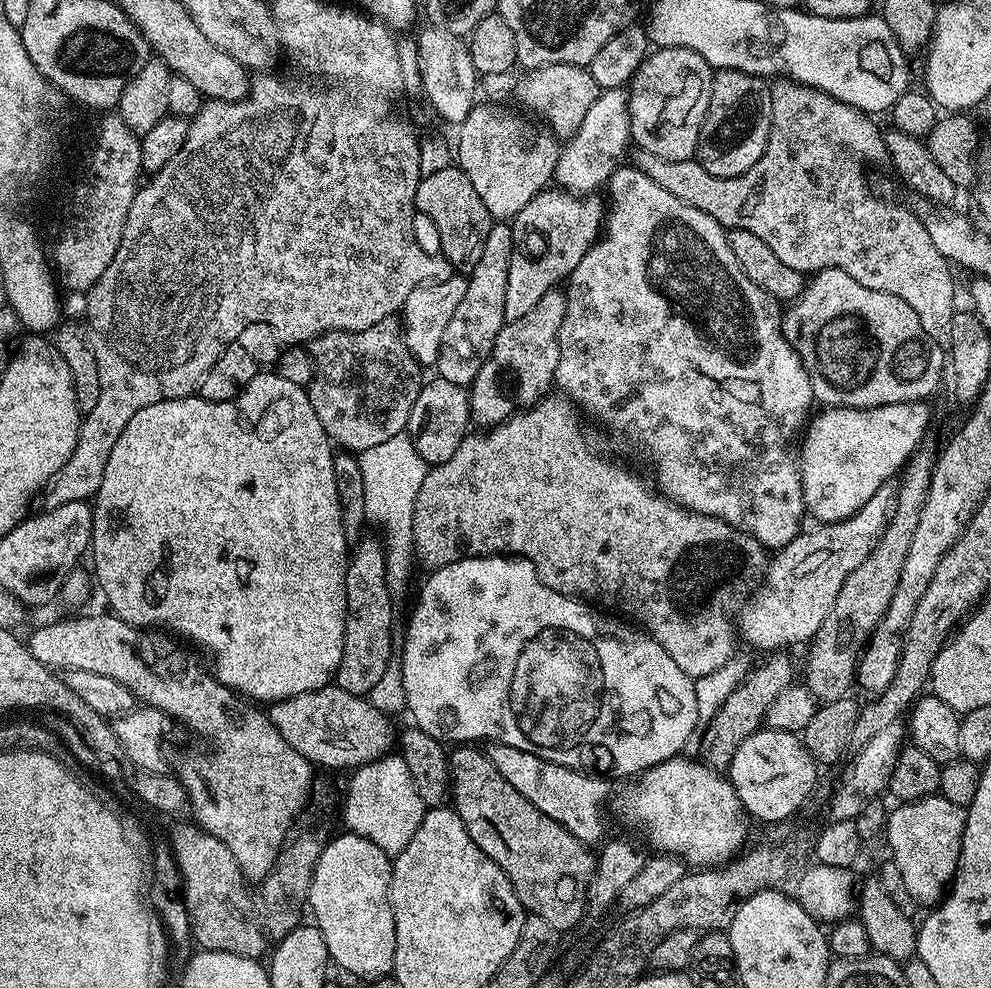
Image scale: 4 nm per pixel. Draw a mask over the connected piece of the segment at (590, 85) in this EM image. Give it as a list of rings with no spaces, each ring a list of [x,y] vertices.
[[[569,64],[533,68],[516,84],[516,96],[525,104],[523,107],[533,108],[528,109],[533,113],[541,112],[536,114],[543,117],[557,138],[567,138],[576,133],[586,110],[594,106],[597,95],[596,83],[587,67],[579,68]]]

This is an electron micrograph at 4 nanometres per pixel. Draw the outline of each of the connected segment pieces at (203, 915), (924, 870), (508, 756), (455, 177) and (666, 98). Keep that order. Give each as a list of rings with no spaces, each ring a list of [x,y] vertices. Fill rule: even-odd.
[[[195,823],[180,824],[170,833],[173,856],[183,880],[182,899],[192,924],[193,941],[209,952],[238,954],[260,960],[266,937],[260,926],[257,905],[248,897],[249,885],[242,870],[218,838],[201,830]]]
[[[939,794],[924,796],[921,800],[900,802],[887,813],[886,843],[890,859],[898,866],[898,874],[906,890],[916,899],[917,905],[935,906],[944,899],[953,876],[956,874],[960,857],[960,835],[964,833],[965,809],[954,806],[945,796]]]
[[[489,743],[486,751],[498,774],[502,774],[502,778],[506,778],[506,782],[526,798],[526,802],[538,806],[546,818],[554,818],[554,822],[566,826],[574,838],[586,845],[596,846],[605,839],[604,807],[608,804],[609,781],[603,775],[558,766],[546,758],[538,758],[538,754],[526,754],[526,750],[505,744]]]
[[[449,166],[429,176],[421,176],[415,211],[419,215],[421,212],[432,223],[436,240],[440,243],[439,255],[457,273],[471,274],[474,266],[478,266],[478,258],[482,258],[482,246],[486,246],[486,234],[490,234],[494,221],[464,171],[458,166]]]
[[[656,48],[649,51],[630,85],[631,143],[639,151],[667,160],[691,160],[695,157],[700,127],[710,102],[714,70],[689,48]]]

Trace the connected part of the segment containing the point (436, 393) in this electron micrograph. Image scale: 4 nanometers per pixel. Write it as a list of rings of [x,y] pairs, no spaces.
[[[439,378],[425,383],[420,389],[418,398],[414,402],[414,410],[410,410],[407,435],[411,436],[418,454],[429,464],[446,462],[458,450],[469,431],[472,407],[468,404],[468,392],[461,385],[446,382]]]

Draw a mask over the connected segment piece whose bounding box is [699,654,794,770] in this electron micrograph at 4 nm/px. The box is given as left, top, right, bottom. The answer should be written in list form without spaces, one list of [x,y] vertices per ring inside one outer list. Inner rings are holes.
[[[788,654],[769,655],[772,657],[765,664],[758,665],[753,672],[751,669],[740,681],[740,685],[730,694],[730,698],[724,699],[718,714],[714,714],[714,718],[703,725],[704,733],[702,733],[703,728],[699,733],[700,744],[704,747],[702,760],[709,768],[727,769],[729,762],[734,758],[734,750],[738,750],[740,743],[750,733],[760,731],[770,702],[774,702],[774,698],[782,694],[782,690],[786,690],[794,683],[792,660],[784,655]]]

